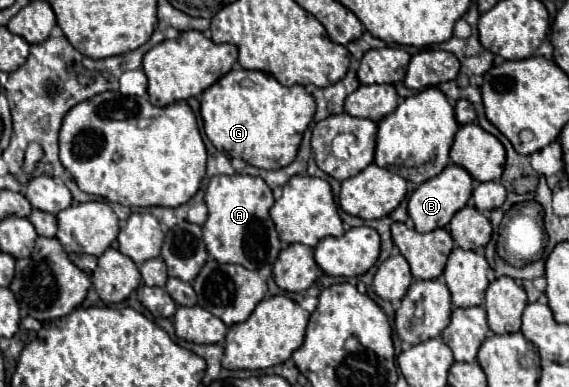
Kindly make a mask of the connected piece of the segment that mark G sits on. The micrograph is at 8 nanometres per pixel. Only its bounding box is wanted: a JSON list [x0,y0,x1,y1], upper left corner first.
[201,69,315,169]

